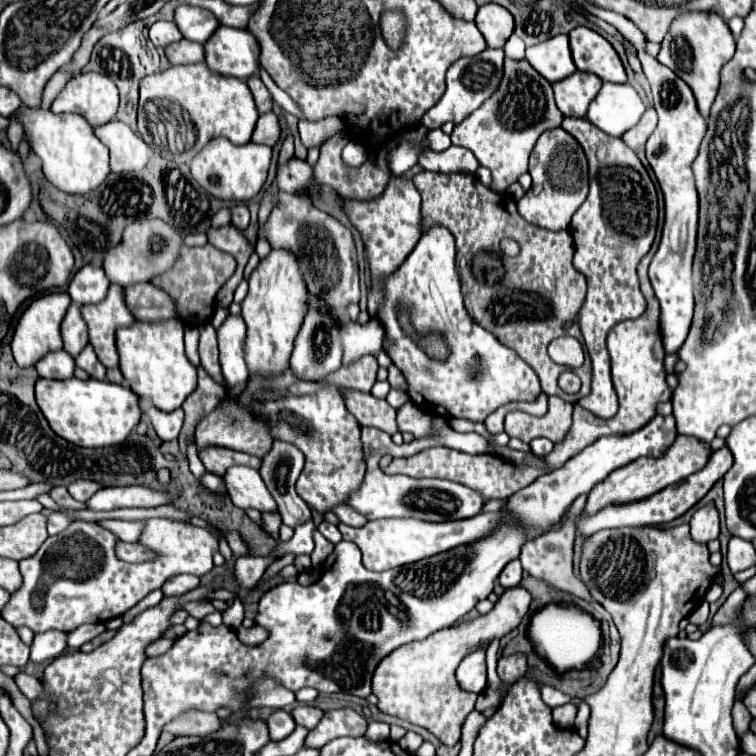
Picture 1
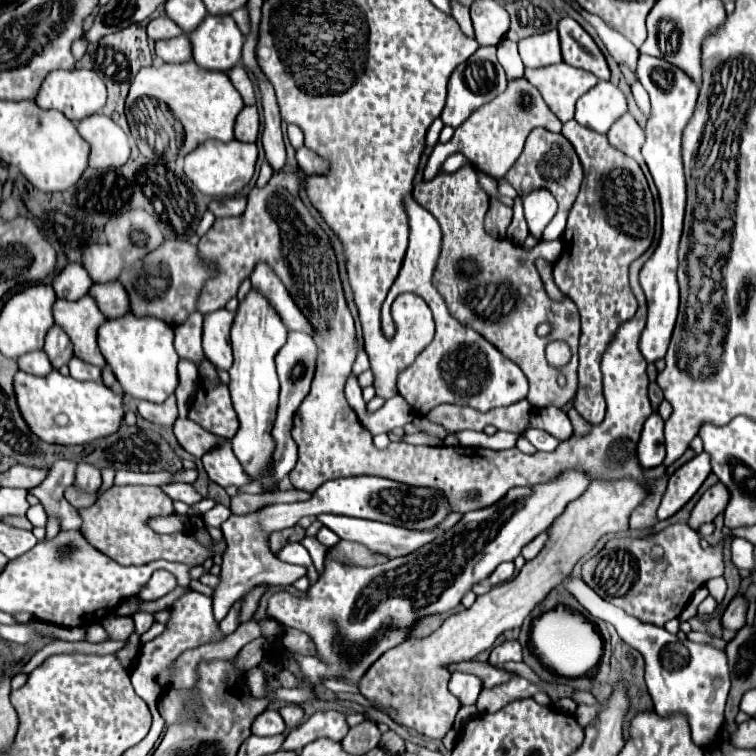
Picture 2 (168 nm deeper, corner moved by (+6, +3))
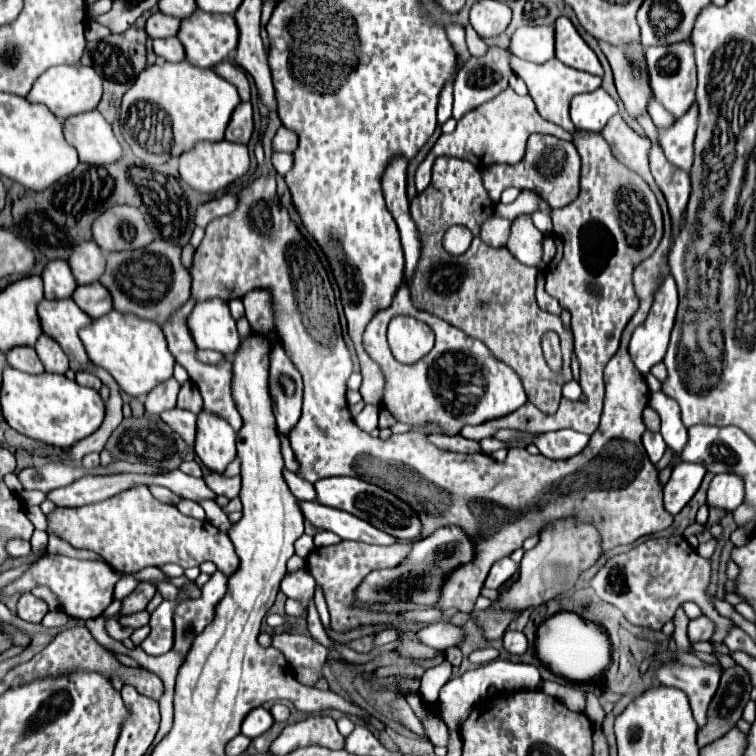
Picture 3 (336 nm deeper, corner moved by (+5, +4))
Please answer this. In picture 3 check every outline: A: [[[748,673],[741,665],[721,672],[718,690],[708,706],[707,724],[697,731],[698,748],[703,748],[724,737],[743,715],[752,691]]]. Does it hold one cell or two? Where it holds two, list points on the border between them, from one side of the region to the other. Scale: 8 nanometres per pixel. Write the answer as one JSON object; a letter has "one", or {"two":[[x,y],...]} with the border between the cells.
{"A":"one"}

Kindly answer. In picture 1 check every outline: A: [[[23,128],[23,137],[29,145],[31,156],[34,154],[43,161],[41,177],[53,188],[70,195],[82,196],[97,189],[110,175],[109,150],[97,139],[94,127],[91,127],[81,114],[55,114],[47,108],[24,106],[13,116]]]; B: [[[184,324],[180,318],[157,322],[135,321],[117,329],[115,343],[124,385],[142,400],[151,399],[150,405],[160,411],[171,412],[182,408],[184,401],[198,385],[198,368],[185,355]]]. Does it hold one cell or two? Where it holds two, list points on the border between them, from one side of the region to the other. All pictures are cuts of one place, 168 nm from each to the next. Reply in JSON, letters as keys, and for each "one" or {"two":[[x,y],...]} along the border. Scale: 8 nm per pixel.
{"A":"one","B":"one"}

